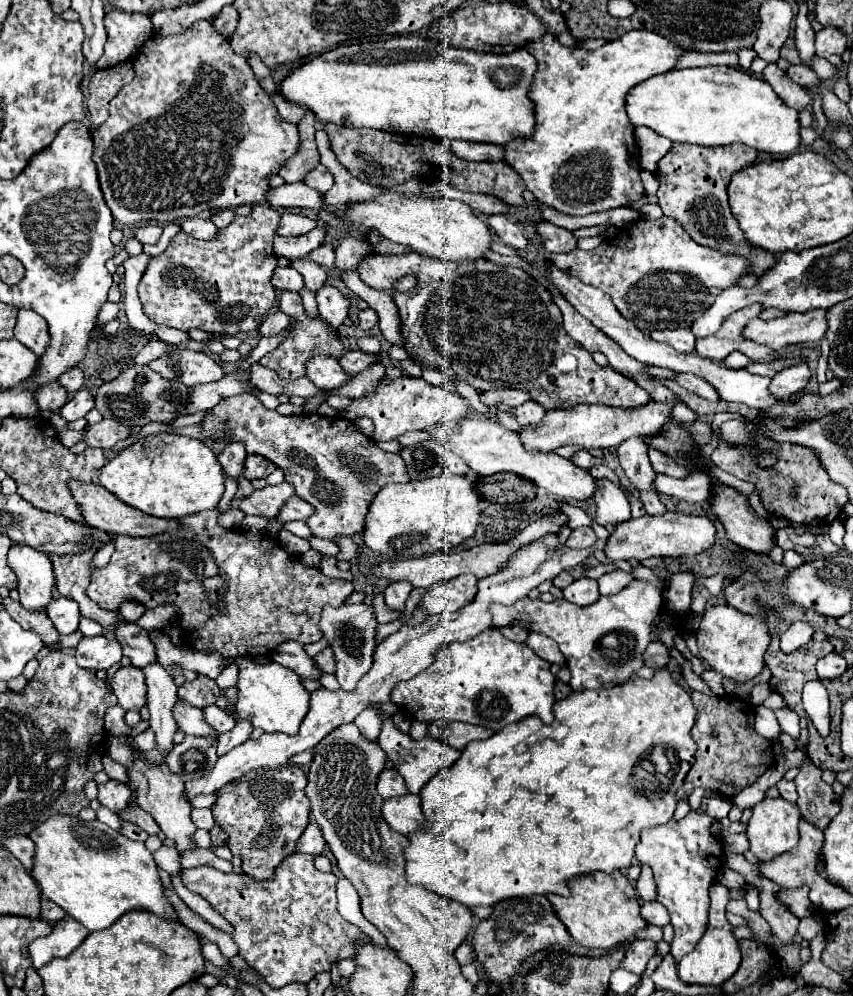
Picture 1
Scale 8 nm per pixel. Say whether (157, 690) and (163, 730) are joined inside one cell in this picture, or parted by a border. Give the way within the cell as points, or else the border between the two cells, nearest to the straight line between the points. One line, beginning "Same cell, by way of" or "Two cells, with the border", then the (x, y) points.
Same cell, by way of (165, 726)

